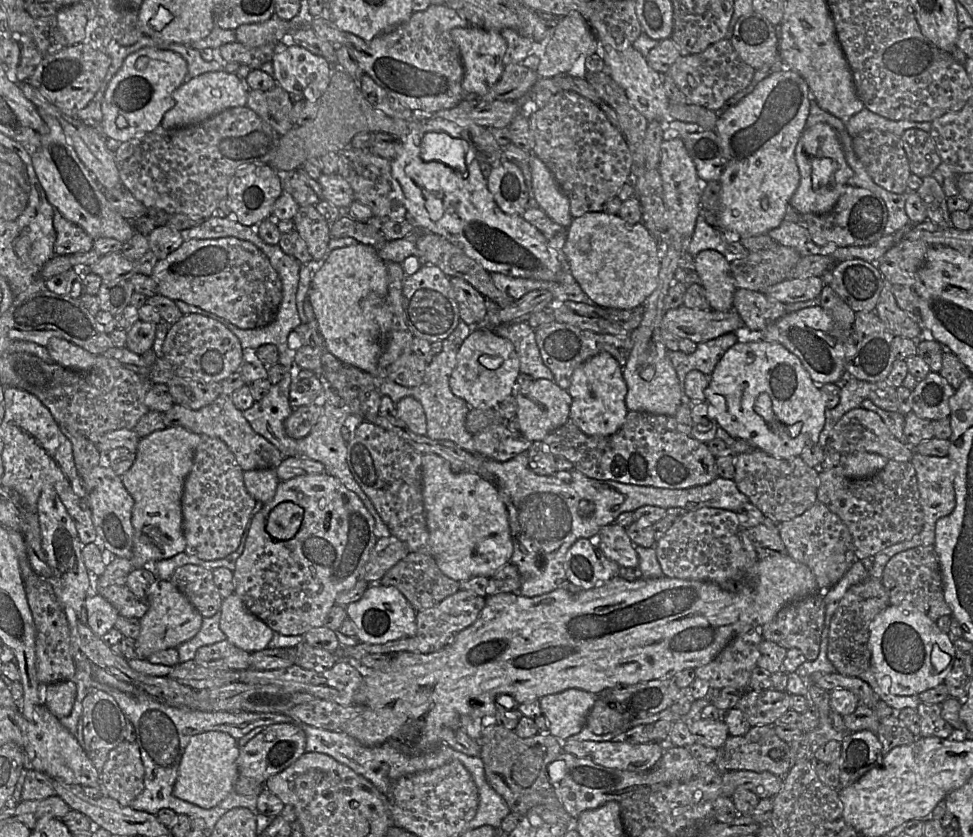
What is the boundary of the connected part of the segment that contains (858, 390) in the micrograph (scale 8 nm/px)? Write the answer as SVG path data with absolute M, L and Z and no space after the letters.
M850 377L840 388L839 404L833 409L826 409L825 424L820 433L818 445L824 450L827 440L835 425L848 411L860 408L862 402L867 399L870 383Z

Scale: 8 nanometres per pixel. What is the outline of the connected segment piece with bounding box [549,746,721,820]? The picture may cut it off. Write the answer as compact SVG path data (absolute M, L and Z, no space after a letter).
M677 746L665 750L656 766L644 772L607 768L564 751L559 754L555 762L550 764L549 772L555 793L567 813L576 820L583 811L595 809L608 801L620 802L625 798L641 799L672 784L691 781L707 784L713 782L721 773L714 762L699 762L685 747Z

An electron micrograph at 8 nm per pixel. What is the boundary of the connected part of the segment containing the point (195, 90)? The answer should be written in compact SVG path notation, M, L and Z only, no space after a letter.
M221 70L200 74L185 81L174 90L175 104L163 115L160 126L165 129L190 126L205 121L226 109L245 106L248 92L244 79L240 79L235 73Z

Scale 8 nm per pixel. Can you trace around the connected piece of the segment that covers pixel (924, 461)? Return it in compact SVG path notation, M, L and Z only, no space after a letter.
M914 452L911 462L916 472L919 503L921 505L924 516L923 528L920 533L916 534L910 540L896 543L875 554L872 559L869 560L869 562L871 563L869 575L872 577L877 577L880 572L883 572L885 565L895 554L912 547L934 545L935 525L937 520L949 515L955 508L956 500L954 479L957 470L957 464L955 463L955 461L948 456L926 456Z

